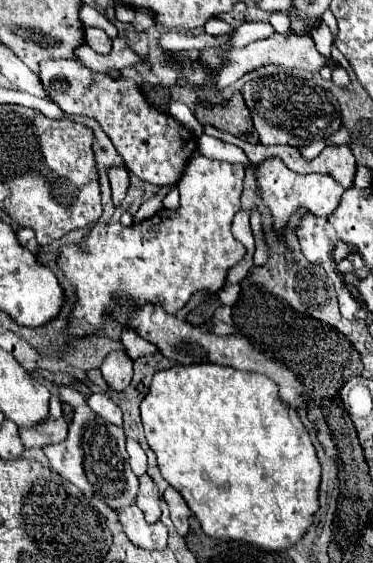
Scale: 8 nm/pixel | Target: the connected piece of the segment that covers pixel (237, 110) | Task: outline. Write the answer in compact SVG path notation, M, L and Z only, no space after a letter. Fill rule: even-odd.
M235 92L225 106L215 108L215 106L207 106L207 104L199 104L197 112L195 112L197 120L205 126L211 124L223 132L229 132L233 136L239 136L243 140L247 140L249 144L257 144L259 136L257 130L251 122L251 114L249 108L243 100L243 94Z

